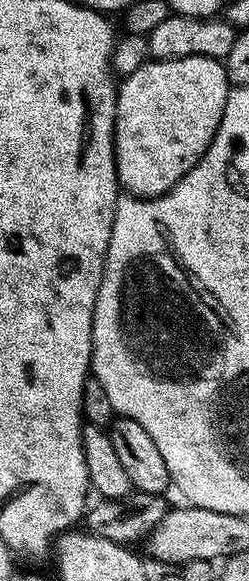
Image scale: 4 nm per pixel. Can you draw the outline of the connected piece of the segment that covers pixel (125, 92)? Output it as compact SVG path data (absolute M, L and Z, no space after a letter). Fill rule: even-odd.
M181 57L157 59L142 63L132 75L118 84L115 96L115 178L128 196L155 199L171 191L189 169L201 161L209 149L227 104L226 66L209 57Z

